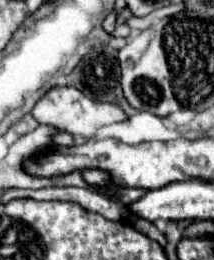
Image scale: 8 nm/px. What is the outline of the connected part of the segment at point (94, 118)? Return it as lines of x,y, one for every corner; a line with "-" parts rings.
60,85
50,89
34,107
32,115
46,125
56,125
58,129
64,129
70,135
84,135
84,137
92,137
100,127
110,125
110,123
118,123
118,121
126,121
126,113
118,107
118,105
108,105
108,103
98,103
92,101
88,97
84,97
84,93
70,93
68,85

